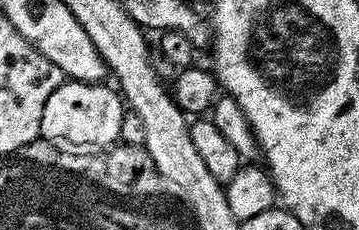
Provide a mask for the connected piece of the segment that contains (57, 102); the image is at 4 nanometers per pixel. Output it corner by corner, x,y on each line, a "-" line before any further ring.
68,80
46,98
46,106
42,110
40,136
51,140
57,146
71,146
76,150
107,150
120,140
122,118
126,111
125,101
115,87
107,88
107,83
85,84
82,80

